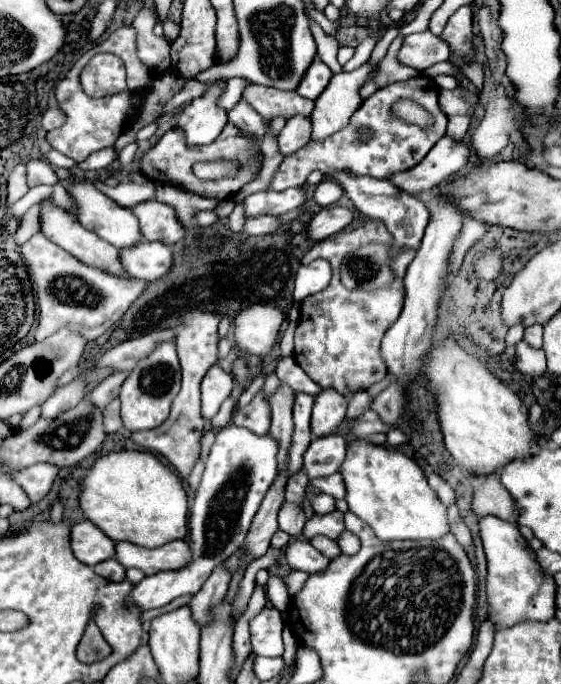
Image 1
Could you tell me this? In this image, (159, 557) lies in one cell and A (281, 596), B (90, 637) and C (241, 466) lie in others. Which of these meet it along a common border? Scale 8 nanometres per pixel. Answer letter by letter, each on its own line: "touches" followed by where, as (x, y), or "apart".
A: apart
B: apart
C: touches (176, 568)

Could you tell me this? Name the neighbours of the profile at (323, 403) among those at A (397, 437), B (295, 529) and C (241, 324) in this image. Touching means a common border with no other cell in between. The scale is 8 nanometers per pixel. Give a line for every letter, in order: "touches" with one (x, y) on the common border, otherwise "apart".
A: apart
B: apart
C: apart

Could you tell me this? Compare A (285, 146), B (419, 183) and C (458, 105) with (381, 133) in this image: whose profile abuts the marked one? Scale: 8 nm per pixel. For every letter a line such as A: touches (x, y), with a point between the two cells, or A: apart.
A: touches (298, 150)
B: touches (421, 161)
C: touches (438, 104)

